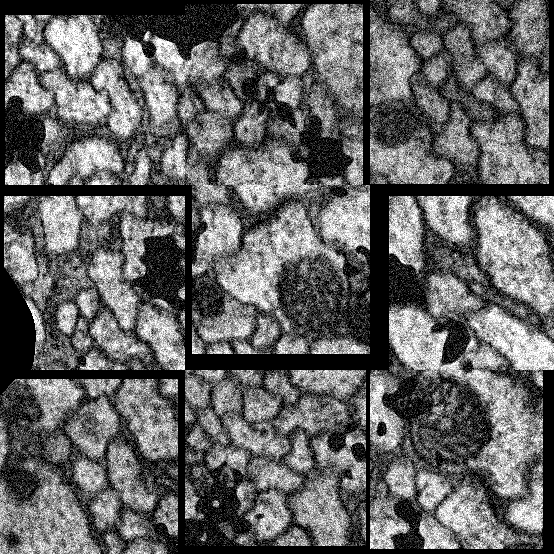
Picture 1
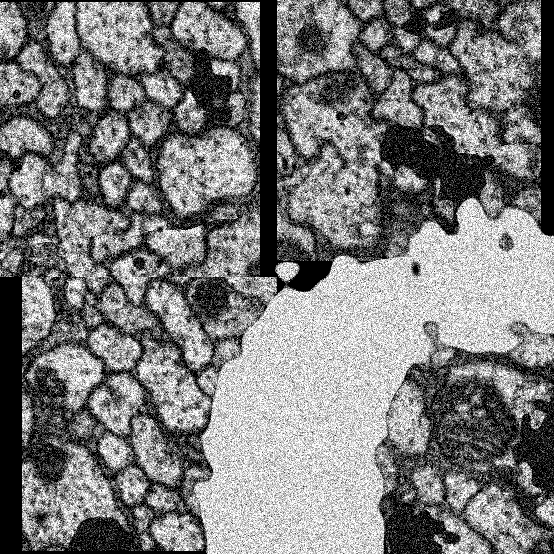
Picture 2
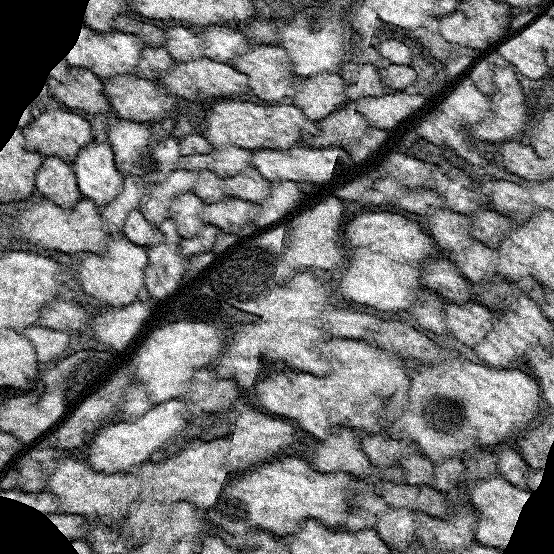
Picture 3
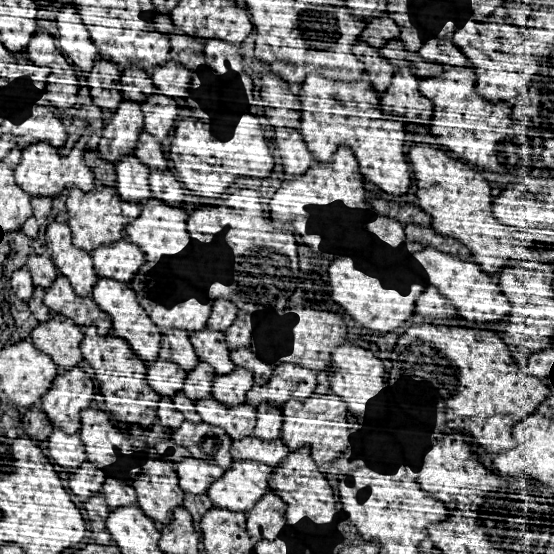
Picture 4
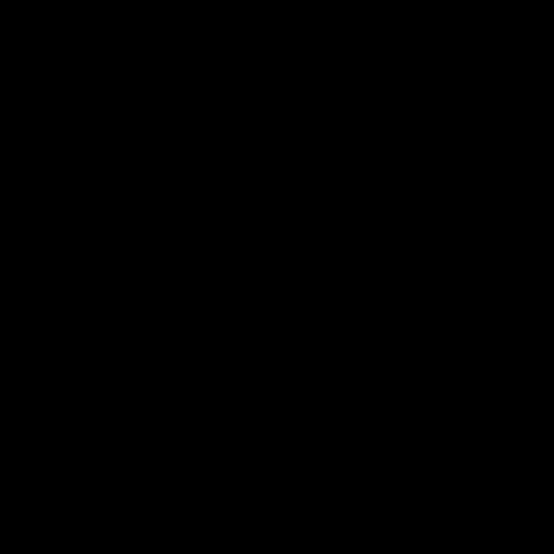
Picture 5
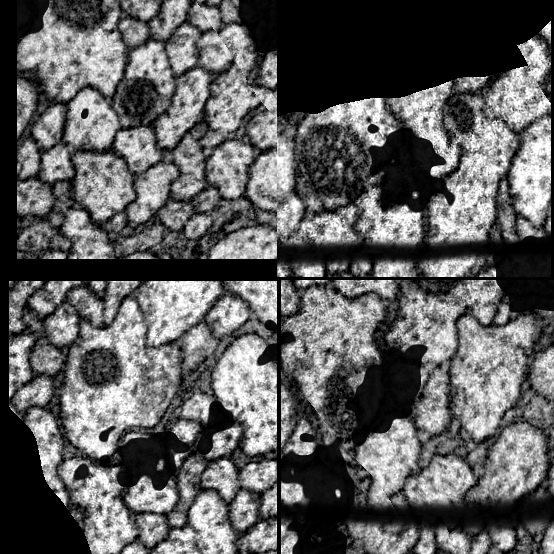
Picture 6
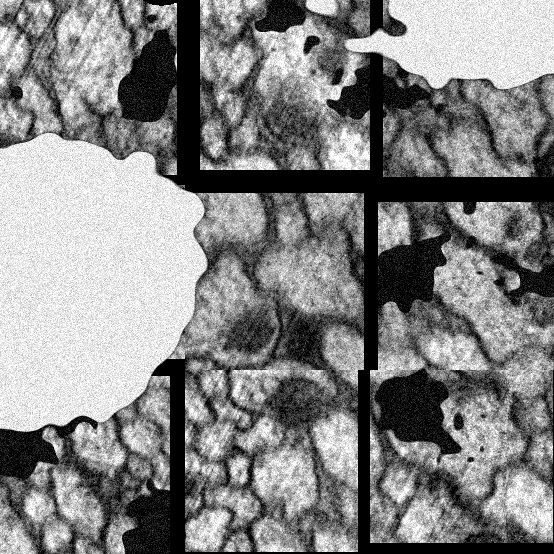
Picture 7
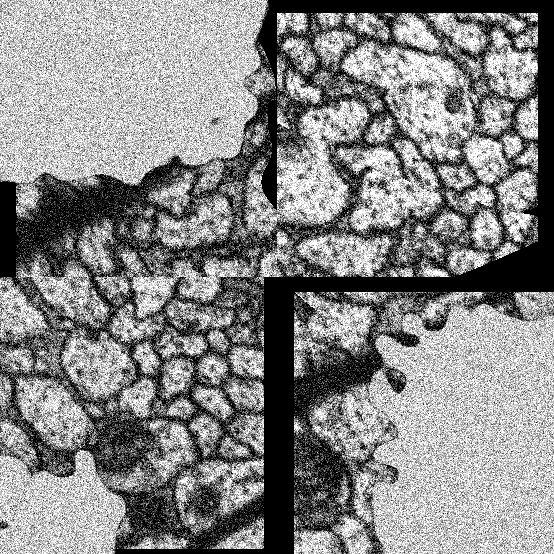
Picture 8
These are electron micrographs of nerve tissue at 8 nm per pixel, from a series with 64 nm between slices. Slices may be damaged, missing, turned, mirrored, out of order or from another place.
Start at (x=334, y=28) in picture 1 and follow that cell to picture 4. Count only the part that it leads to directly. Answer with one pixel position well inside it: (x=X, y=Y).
(x=303, y=29)

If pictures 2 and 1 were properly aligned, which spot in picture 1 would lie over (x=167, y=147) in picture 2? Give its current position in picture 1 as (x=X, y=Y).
(x=226, y=166)

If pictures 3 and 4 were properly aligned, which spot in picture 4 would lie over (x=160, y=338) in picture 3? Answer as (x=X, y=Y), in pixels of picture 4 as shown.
(x=363, y=308)

